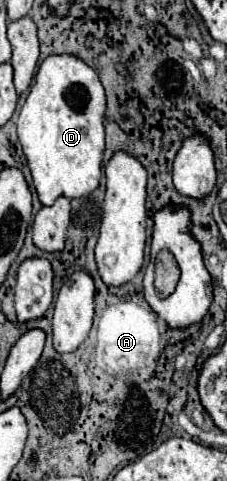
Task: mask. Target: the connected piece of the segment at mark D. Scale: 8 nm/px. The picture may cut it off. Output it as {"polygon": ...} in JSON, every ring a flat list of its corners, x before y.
{"polygon":[[48,56,30,86,30,94,20,110,18,140,22,144,28,168,32,172,32,184,36,188,42,206,52,206,58,198,82,198,94,192,102,178,104,158,104,110,106,98,98,74,76,56]]}

